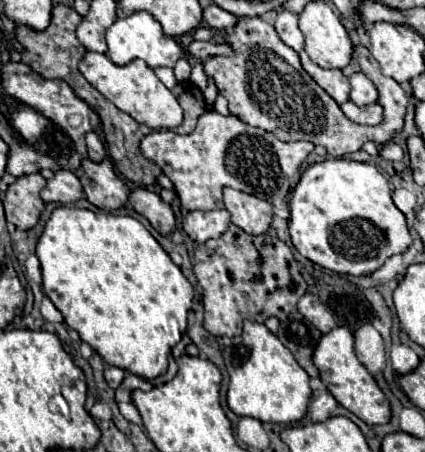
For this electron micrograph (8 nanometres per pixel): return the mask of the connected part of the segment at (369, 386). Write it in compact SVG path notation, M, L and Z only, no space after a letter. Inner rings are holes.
M337 327L321 337L315 353L313 363L319 369L321 381L333 393L333 397L367 425L385 425L391 419L391 407L383 391L379 389L373 375L365 369L365 365L355 355L355 337L349 327Z

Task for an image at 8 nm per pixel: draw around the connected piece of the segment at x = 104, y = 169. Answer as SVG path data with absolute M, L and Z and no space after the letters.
M85 159L83 169L85 175L81 177L81 183L89 203L107 211L115 211L125 205L129 197L129 187L117 177L115 167L109 159L101 163L93 163Z

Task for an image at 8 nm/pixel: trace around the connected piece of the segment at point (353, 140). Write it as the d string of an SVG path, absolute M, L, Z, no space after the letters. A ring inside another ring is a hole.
M261 17L237 19L233 31L225 35L225 43L233 47L233 55L209 57L203 63L203 69L215 81L217 91L227 99L229 111L247 125L265 129L281 141L311 141L313 145L325 147L333 157L355 153L363 147L365 141L385 145L393 139L395 133L403 129L409 97L397 81L381 73L377 61L373 61L369 49L365 47L357 45L355 53L361 73L365 73L375 83L379 105L383 107L383 121L375 127L357 125L345 117L337 103L331 101L331 97L305 73L299 63L299 55L287 47L279 39L275 27Z

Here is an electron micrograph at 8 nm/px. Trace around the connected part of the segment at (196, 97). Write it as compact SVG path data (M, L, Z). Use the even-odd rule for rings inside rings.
M181 81L177 83L171 93L177 97L177 101L181 101L181 107L185 111L185 121L175 129L175 133L179 135L187 135L195 129L197 119L205 113L205 99L199 91L199 87L191 81Z

